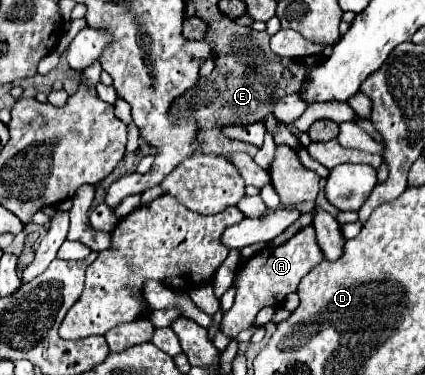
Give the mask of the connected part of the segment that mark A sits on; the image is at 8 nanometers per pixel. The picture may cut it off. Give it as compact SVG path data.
M305 226L303 230L299 230L299 234L289 238L285 244L281 244L281 246L265 246L261 252L257 252L247 262L243 262L241 268L237 270L237 274L235 274L235 280L233 280L233 286L237 288L235 304L223 316L223 330L225 330L225 334L227 336L238 334L235 339L239 342L249 341L256 330L260 328L257 326L249 328L251 322L255 320L257 312L261 308L265 308L265 306L281 306L283 300L287 298L287 294L297 290L299 280L313 266L317 266L321 260L323 260L323 252L321 252L321 248L317 244L315 228L313 226Z

